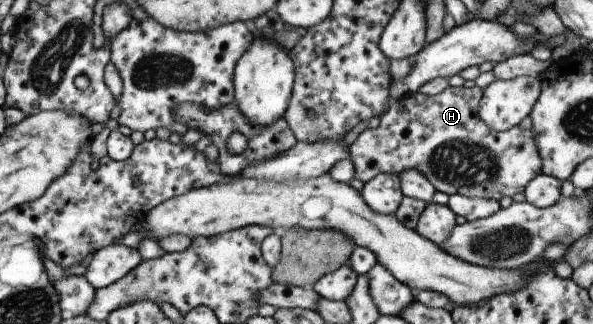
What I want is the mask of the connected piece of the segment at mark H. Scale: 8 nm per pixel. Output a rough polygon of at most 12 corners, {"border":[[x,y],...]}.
{"border":[[482,89],[390,101],[349,145],[354,177],[413,168],[498,202],[542,173],[534,133],[490,130]]}

